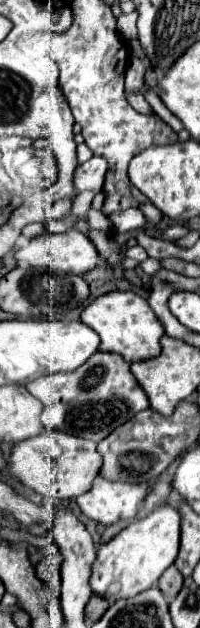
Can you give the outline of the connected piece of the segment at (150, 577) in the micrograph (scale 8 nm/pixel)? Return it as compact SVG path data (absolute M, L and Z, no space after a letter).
M162 505L148 517L130 523L112 541L102 545L92 563L90 589L92 595L114 603L118 599L132 599L138 593L154 587L160 575L174 563L180 545L180 515L176 509Z

